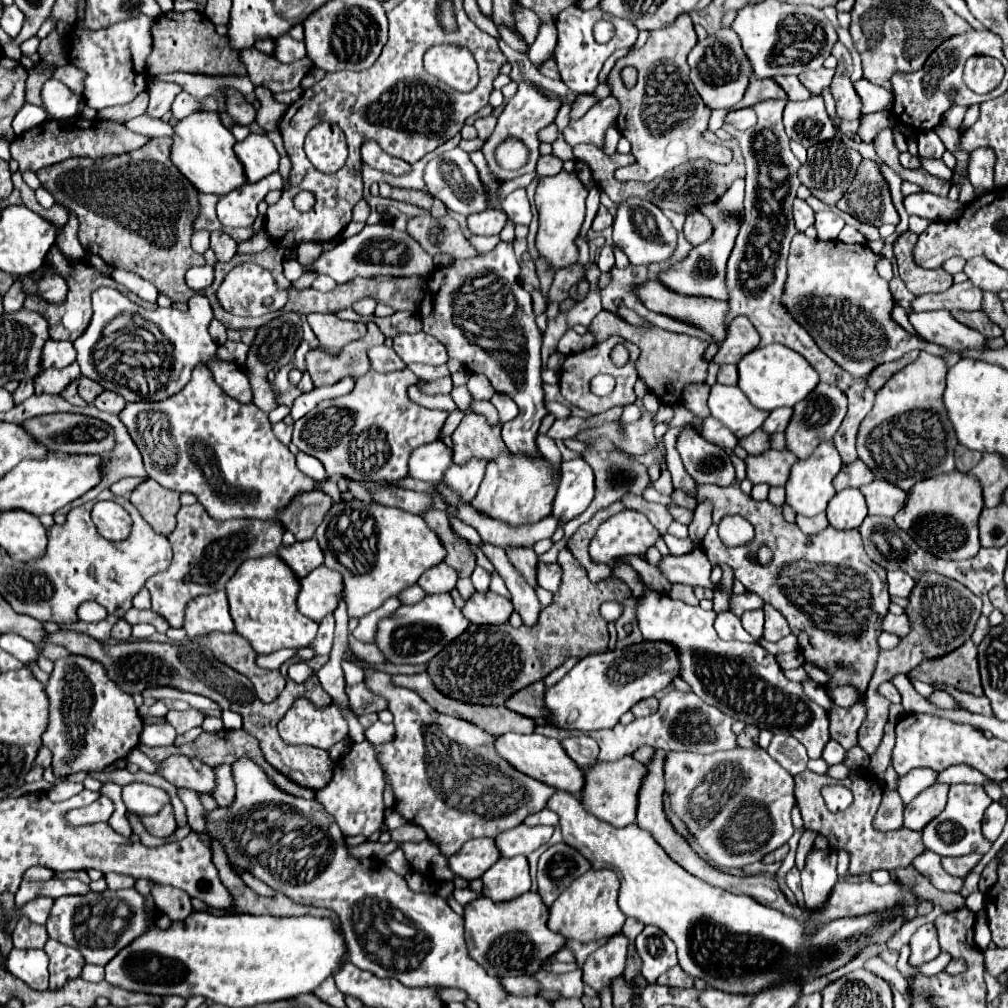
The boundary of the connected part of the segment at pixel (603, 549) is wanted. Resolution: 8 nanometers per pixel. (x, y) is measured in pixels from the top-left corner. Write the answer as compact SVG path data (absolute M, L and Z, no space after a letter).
M626 509L598 527L598 533L590 543L590 559L608 565L624 555L642 557L658 539L660 533L652 527L646 515Z

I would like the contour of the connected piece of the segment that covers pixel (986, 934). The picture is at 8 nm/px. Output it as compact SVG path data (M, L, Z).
M980 917L980 919L976 921L974 941L976 941L976 945L978 945L980 949L988 949L992 937L990 937L990 929L988 929L988 921L986 921L986 917Z

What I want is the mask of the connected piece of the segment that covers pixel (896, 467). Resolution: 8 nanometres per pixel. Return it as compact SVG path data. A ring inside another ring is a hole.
M920 353L916 363L894 375L894 379L876 393L876 403L862 421L856 447L858 457L878 479L886 479L902 491L910 491L914 483L922 479L954 471L954 447L958 441L942 403L946 373L948 367L942 357ZM902 449L914 449L916 459L906 463L900 453Z

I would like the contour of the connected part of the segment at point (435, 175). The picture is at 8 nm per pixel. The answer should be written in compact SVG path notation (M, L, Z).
M456 147L452 151L446 151L440 157L432 159L424 169L424 183L430 191L430 195L442 199L450 211L456 211L464 217L470 217L472 213L478 213L478 211L486 209L486 193L484 193L482 181L478 179L476 167L470 161L468 153L462 151L460 147Z

